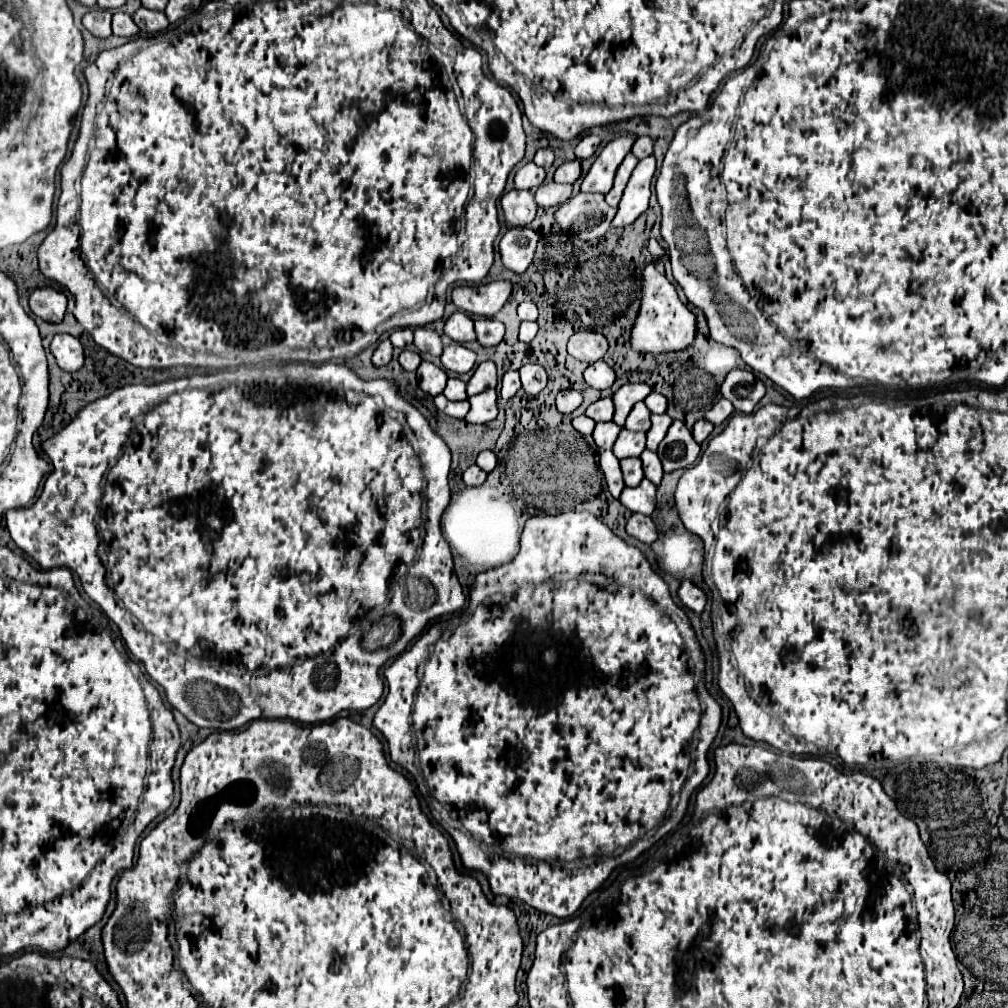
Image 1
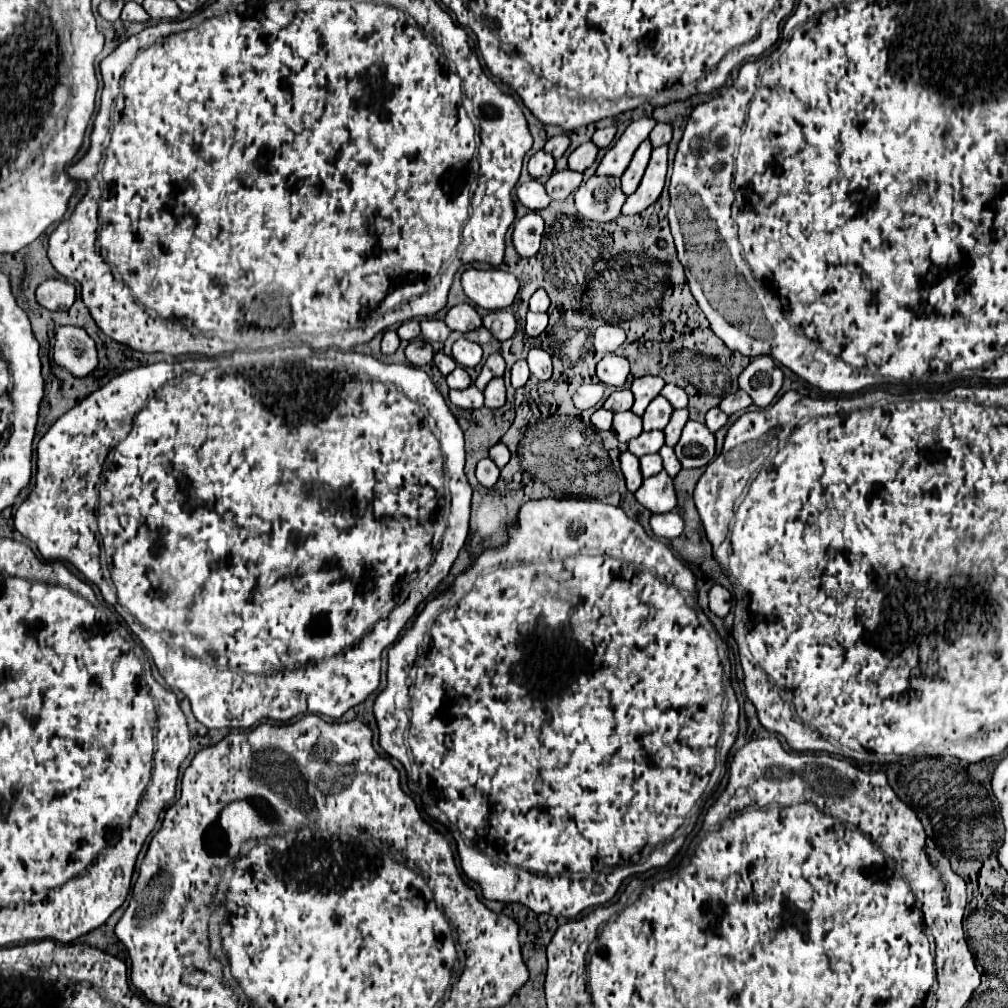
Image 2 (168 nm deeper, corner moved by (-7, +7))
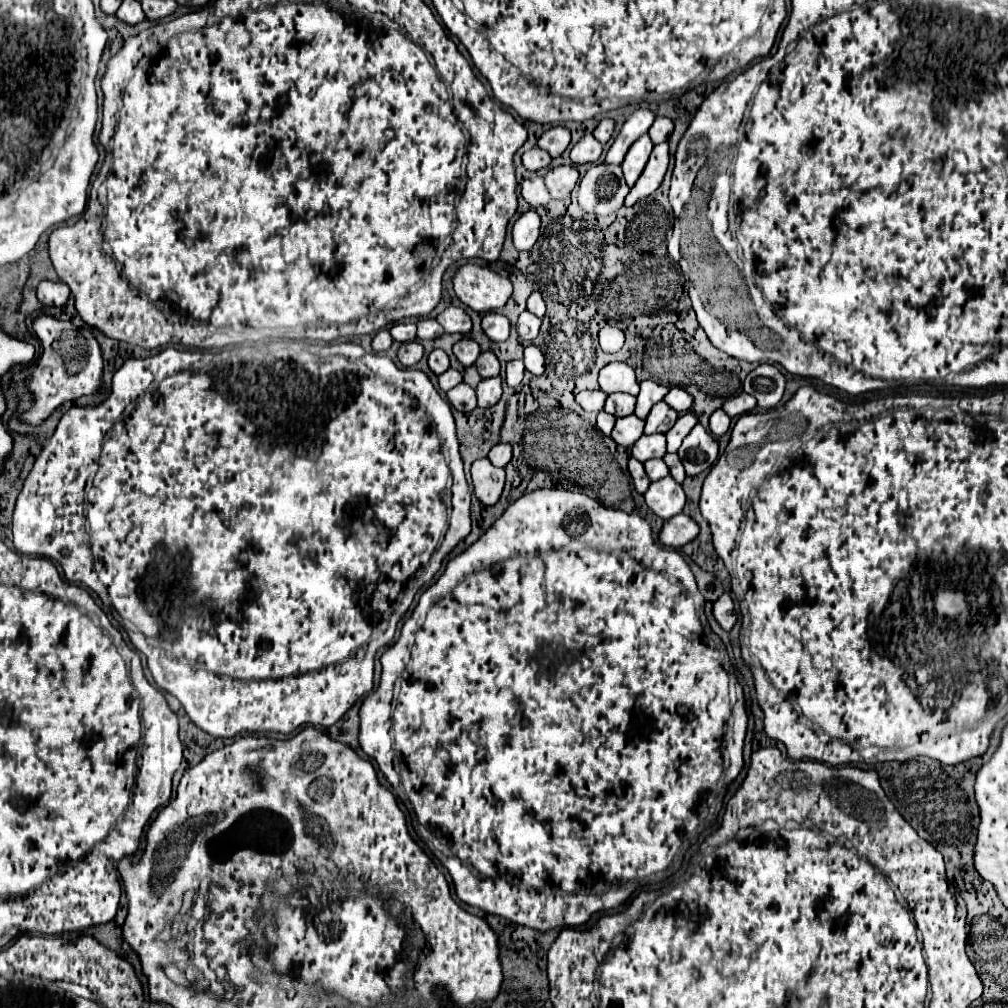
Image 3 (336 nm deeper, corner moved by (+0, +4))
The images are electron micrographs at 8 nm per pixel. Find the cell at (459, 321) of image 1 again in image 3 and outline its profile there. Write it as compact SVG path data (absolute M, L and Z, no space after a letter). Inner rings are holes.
M449 306L445 308L439 316L437 316L439 324L445 328L447 334L469 334L471 330L471 318L469 314L463 310L463 308L455 308L455 306Z

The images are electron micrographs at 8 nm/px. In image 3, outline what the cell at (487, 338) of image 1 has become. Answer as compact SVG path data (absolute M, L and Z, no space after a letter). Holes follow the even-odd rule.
M491 312L483 318L483 330L485 334L493 340L493 342L503 342L509 338L509 330L511 330L511 324L509 324L509 318L503 316L503 314L497 314L497 312Z

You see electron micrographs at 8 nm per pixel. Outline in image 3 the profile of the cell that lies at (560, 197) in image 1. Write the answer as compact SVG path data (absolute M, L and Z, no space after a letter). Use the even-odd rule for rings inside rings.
M575 164L549 168L545 174L545 186L549 188L549 194L553 200L567 198L575 188L577 180L579 180L579 170Z

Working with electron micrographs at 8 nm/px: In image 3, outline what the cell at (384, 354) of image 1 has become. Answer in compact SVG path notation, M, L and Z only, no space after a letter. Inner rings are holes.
M385 328L385 330L379 330L379 332L375 334L375 338L373 338L373 350L375 350L375 352L385 352L385 350L389 350L391 342L393 342L393 338L391 338L389 330L387 330L387 328Z

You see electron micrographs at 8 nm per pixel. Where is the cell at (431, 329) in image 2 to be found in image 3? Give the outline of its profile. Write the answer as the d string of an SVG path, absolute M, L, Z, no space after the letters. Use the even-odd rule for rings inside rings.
M421 318L417 322L417 338L419 340L425 340L425 338L435 340L441 334L443 334L443 326L437 320L433 320L433 318Z

